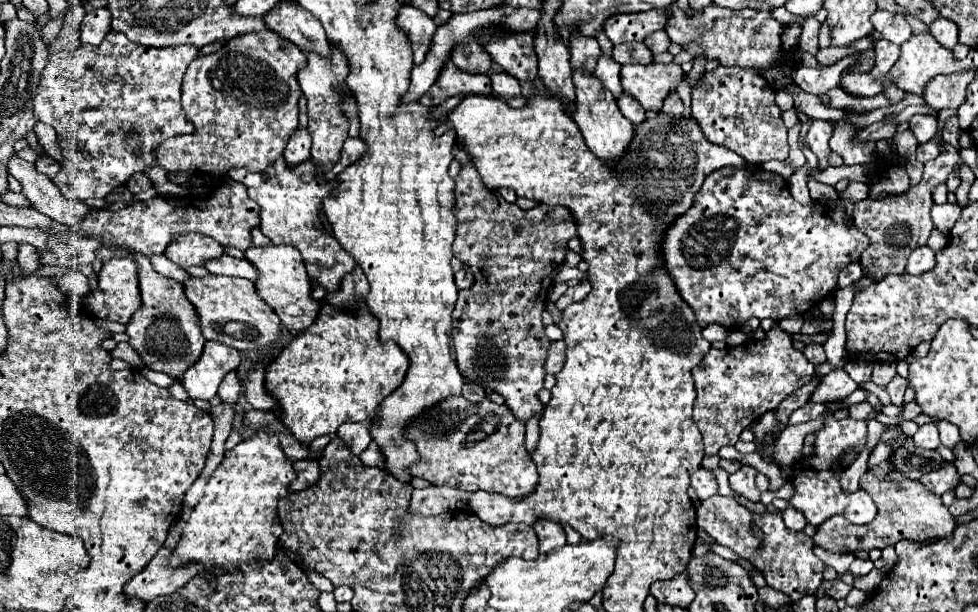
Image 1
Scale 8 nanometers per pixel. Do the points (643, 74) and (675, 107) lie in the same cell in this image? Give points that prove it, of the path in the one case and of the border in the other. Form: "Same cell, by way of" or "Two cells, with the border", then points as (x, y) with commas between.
Two cells, with the border (662, 110), (665, 97), (667, 97), (667, 95), (669, 95), (671, 91), (676, 90)

